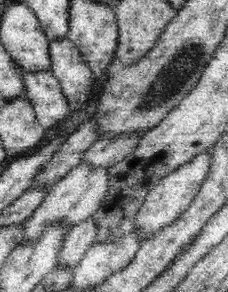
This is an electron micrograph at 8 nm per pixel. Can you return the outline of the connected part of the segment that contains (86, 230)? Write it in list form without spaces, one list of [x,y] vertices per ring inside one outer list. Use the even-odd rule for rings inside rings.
[[[93,216],[86,218],[83,222],[73,225],[69,234],[63,240],[61,252],[59,252],[59,264],[70,268],[75,268],[78,262],[83,258],[89,245],[95,241],[97,236],[97,223]]]

